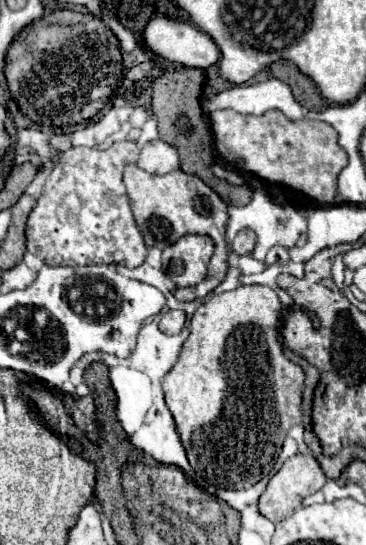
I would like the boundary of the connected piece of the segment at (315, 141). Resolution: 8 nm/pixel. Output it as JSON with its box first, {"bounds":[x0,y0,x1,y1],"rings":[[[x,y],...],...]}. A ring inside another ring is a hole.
{"bounds":[210,110,348,204],"rings":[[[234,110],[210,114],[216,148],[225,160],[268,183],[285,185],[320,204],[332,204],[338,194],[338,174],[348,164],[348,154],[338,144],[338,132],[320,120],[290,120],[280,110],[244,116]]]}

